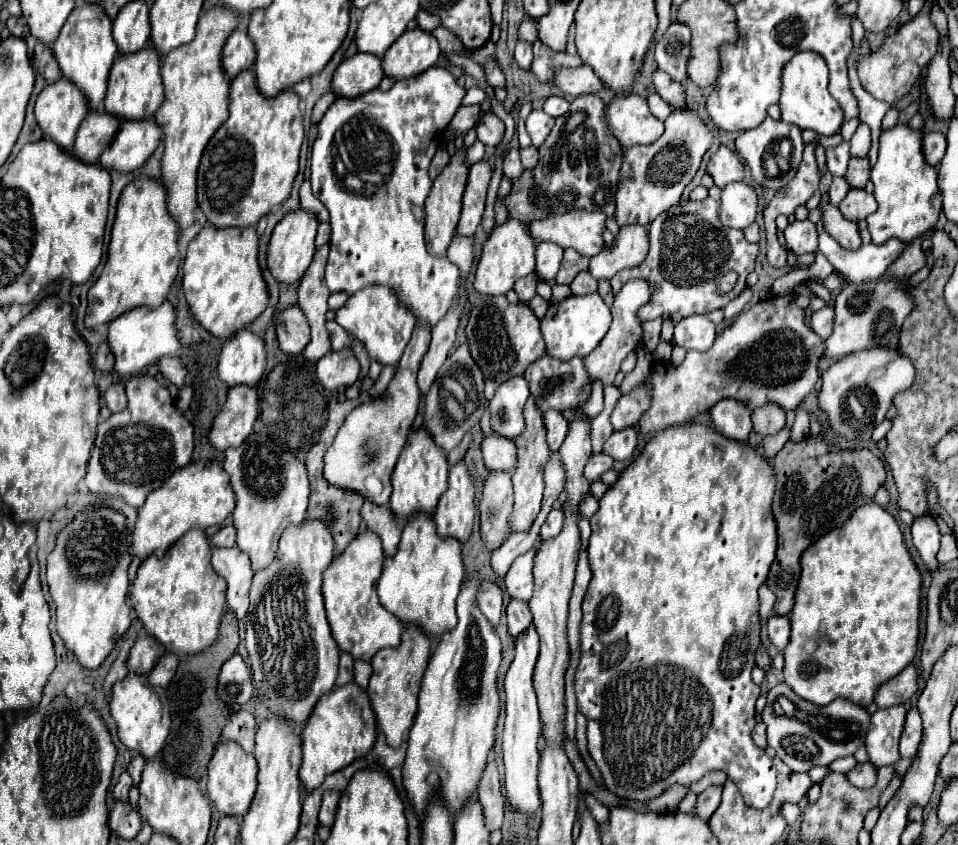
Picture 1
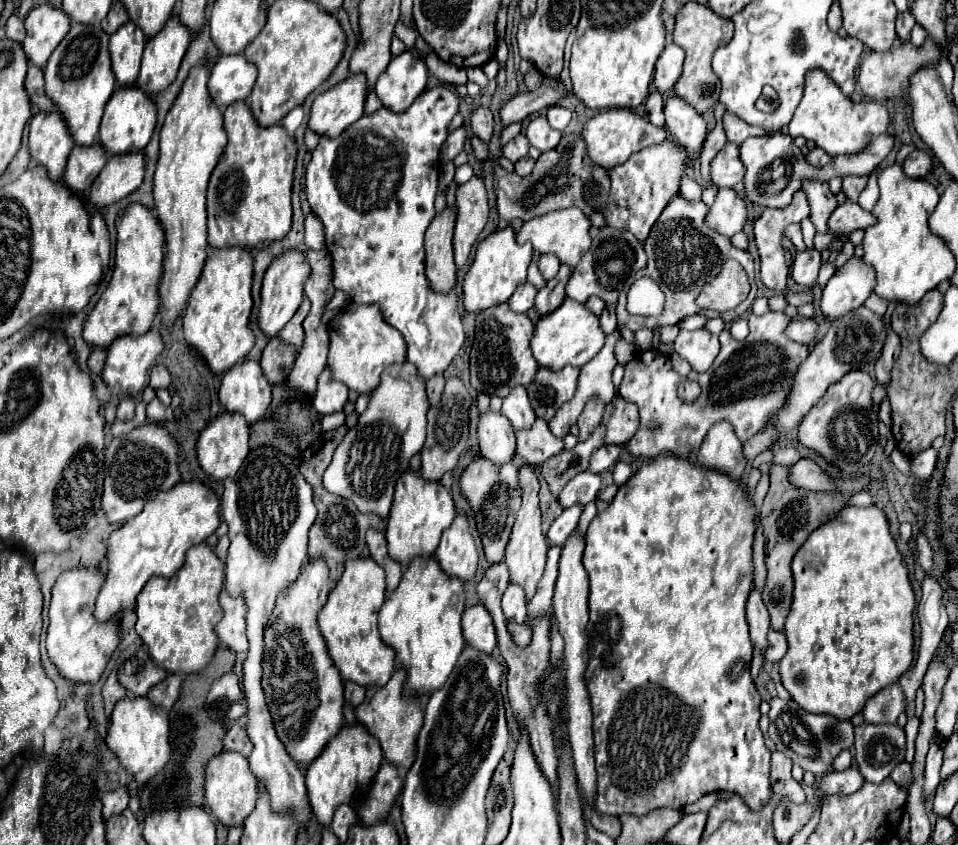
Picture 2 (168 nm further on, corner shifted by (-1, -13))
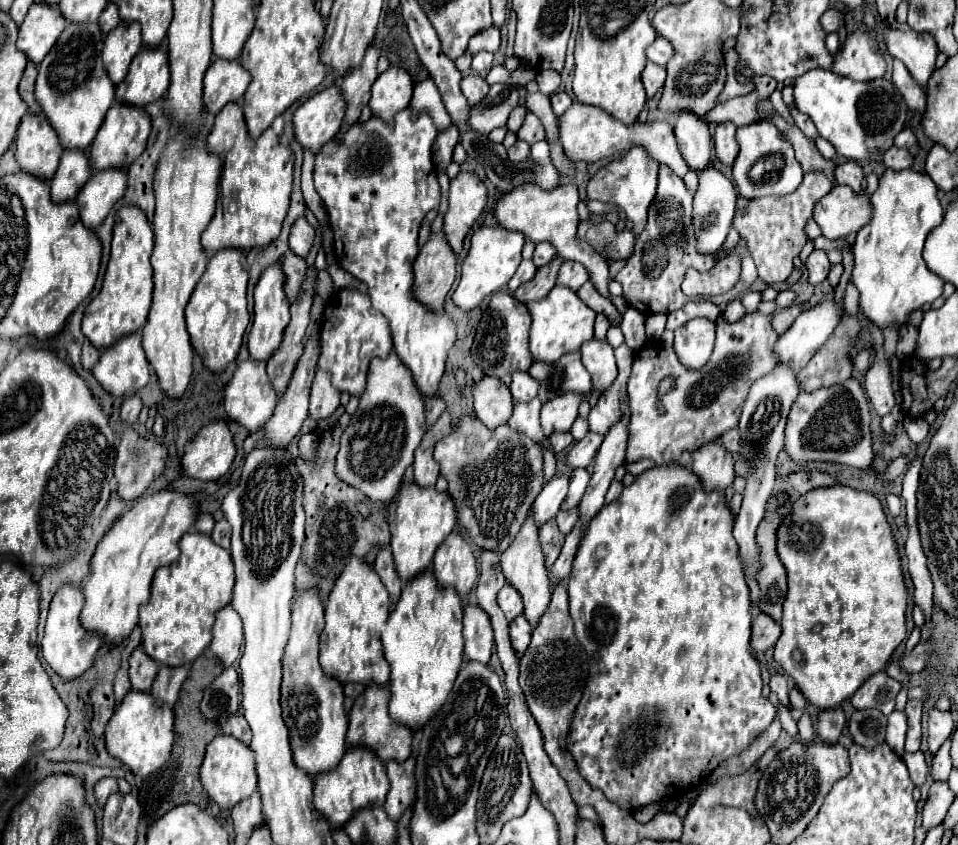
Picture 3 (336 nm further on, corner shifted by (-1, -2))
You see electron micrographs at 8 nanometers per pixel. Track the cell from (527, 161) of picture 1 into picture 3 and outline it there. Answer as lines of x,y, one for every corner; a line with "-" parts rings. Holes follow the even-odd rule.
517,139
517,143
509,149
509,159
511,161
515,161
515,163
519,163
519,161
525,161
527,157
529,157
529,143
525,143
525,141
521,141
521,139

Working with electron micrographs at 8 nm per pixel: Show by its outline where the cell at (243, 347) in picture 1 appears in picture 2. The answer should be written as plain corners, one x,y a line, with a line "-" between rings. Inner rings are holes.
243,360
243,362
237,362
233,368
229,368
221,380
219,400
227,412
241,414
247,420
247,424
255,424
257,420
261,420
267,414
267,408
271,404
271,384
263,376
259,362

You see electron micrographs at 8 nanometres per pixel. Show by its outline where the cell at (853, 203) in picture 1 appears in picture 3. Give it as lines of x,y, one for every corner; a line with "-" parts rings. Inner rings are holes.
837,185
815,205
813,217
827,239
843,239
871,221
873,203
865,189
853,193

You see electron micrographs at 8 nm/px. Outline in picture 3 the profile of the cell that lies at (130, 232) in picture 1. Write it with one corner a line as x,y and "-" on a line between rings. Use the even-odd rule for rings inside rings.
127,205
117,211
117,221
113,227
113,243
111,243
111,259
107,265
107,273
103,279
103,287
99,295
87,305
83,315
83,335
99,349
109,347
117,337
125,333
141,331
147,323
151,293
153,293
153,277
151,277
151,253
155,245
153,229
145,217
145,213
137,205

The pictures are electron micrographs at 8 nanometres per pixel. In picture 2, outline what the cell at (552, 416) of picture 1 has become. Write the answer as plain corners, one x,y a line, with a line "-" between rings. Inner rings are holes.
541,418
533,422
533,428
517,432
517,456
527,466
543,464
561,450
563,450
563,440
555,438
549,430
549,424

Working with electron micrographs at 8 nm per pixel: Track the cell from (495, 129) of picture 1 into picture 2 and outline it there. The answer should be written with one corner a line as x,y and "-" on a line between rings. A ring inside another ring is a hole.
477,106
469,114
469,128
473,134
477,134
481,140
489,142
493,132
493,112
485,106

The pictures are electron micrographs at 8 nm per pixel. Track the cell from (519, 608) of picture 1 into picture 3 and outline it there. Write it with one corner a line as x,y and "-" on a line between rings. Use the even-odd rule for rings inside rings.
519,615
515,621
511,621
511,641
513,641
513,647
517,653
525,653
525,649
529,647
529,641
531,641
531,631
533,627
529,625
529,621

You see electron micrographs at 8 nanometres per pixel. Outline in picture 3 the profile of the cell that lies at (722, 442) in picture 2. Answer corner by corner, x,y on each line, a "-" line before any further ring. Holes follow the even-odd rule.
699,447
693,451
693,473
703,481
705,489
725,491
735,479
735,461
727,449

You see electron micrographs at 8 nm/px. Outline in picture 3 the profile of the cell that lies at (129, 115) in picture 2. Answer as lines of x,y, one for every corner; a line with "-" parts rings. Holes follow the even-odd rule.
115,101
111,105
111,109
109,109
97,137
93,139
93,143
89,147
91,167
95,171
111,169
111,167
129,167
143,153
149,131
151,131
151,117
149,117
149,113
145,109

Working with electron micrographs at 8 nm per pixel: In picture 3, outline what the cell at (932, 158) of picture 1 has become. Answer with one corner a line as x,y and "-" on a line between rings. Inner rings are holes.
891,147
885,151
883,155
883,163
889,169
901,171
901,169
909,169
913,165
913,155
907,149
899,149
899,147

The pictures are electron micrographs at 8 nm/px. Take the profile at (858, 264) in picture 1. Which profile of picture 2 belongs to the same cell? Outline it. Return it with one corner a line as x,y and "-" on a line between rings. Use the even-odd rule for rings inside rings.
859,258
847,260
843,268
835,272
829,284
823,290
821,298
821,314
825,320
833,322
845,316
847,312
859,308
875,286
873,268
863,264

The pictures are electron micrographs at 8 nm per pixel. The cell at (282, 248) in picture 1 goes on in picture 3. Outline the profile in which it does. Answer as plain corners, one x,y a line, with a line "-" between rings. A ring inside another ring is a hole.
273,263
261,273
255,285
255,315
253,315
253,327
249,333
249,341
247,341
251,359
267,361
271,353
279,347
283,329
287,327
287,323
289,323
289,301
285,295
285,273
281,269
281,263

